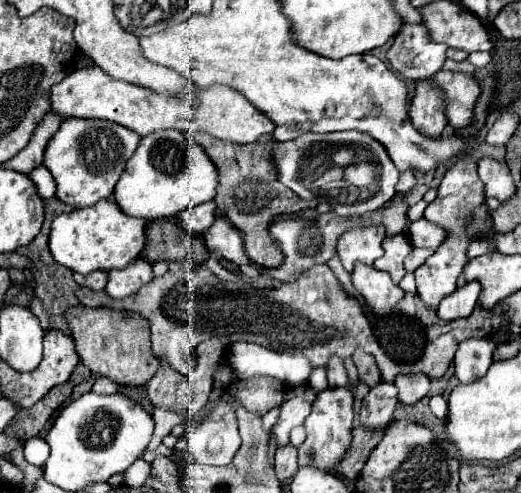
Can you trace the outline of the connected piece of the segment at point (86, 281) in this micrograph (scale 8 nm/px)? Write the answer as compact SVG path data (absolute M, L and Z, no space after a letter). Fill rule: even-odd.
M92 271L88 275L80 275L80 273L74 273L74 279L78 285L82 287L88 287L88 289L94 289L94 291L102 291L106 287L106 281L108 281L108 273L106 271Z

